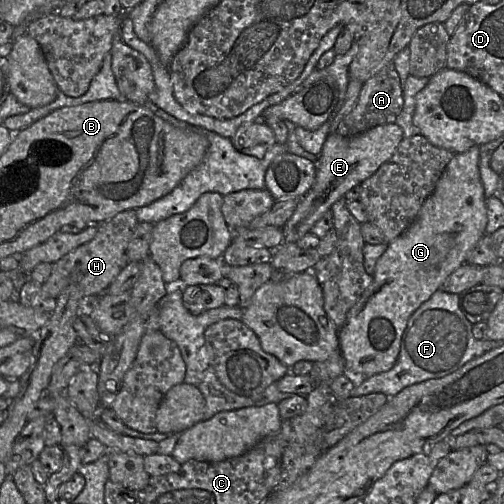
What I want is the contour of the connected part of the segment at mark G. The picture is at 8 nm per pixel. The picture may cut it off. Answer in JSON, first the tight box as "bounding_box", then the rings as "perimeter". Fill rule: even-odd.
{"bounding_box":[338,145,486,378],"perimeter":[[[477,145],[463,153],[454,154],[416,219],[399,237],[388,243],[385,252],[377,260],[373,282],[348,311],[345,324],[338,330],[344,371],[365,378],[391,369],[398,358],[401,337],[409,317],[436,290],[441,289],[450,274],[466,263],[470,252],[486,234],[486,197],[479,161],[480,146]]]}

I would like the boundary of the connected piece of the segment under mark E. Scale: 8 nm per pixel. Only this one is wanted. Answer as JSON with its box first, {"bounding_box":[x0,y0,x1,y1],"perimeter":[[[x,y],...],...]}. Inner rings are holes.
{"bounding_box":[282,123,403,243],"perimeter":[[[396,123],[379,125],[350,137],[332,132],[318,156],[315,180],[311,189],[299,199],[294,213],[282,228],[283,241],[296,243],[310,232],[312,226],[331,209],[336,201],[344,198],[351,188],[360,185],[387,162],[403,139],[403,130]]]}

